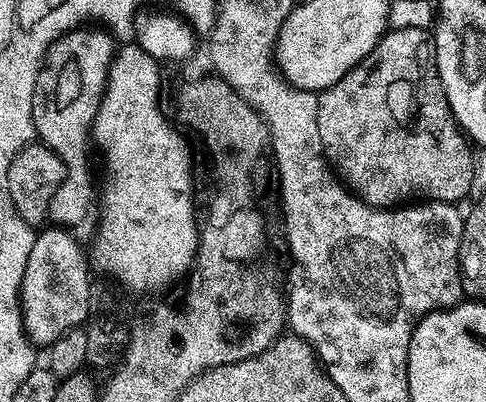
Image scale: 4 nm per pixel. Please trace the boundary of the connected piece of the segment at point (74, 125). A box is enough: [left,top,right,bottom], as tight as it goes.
[32,27,112,173]

